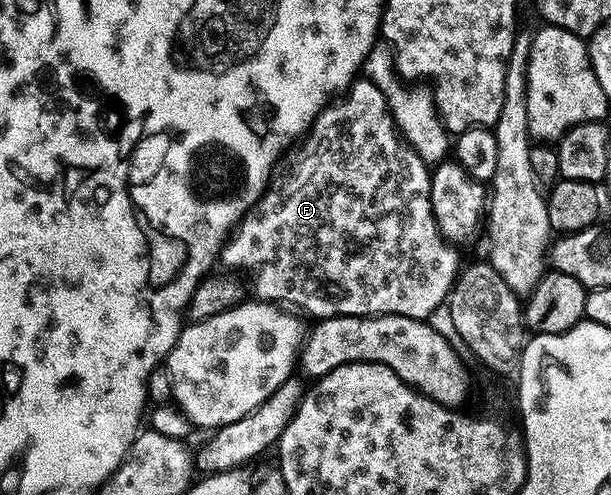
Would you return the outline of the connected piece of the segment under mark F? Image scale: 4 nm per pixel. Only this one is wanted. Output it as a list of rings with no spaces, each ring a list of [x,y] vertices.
[[[353,81],[344,97],[336,100],[341,100],[341,102],[333,101],[321,110],[320,115],[312,121],[311,126],[303,135],[302,141],[295,147],[297,150],[292,162],[286,163],[284,171],[281,174],[279,171],[269,181],[260,198],[236,223],[230,237],[220,247],[219,265],[221,267],[224,265],[228,270],[241,270],[242,273],[248,274],[248,282],[252,285],[253,292],[256,293],[253,295],[259,301],[283,304],[296,312],[305,310],[306,313],[313,314],[313,319],[316,320],[322,318],[378,318],[383,314],[421,320],[431,319],[435,309],[444,304],[451,295],[452,284],[462,269],[462,261],[460,262],[459,256],[456,255],[457,247],[444,237],[444,233],[434,220],[434,212],[430,204],[432,176],[429,163],[423,162],[415,150],[404,141],[400,131],[396,129],[396,121],[392,119],[392,111],[388,108],[384,93],[373,82]]]

